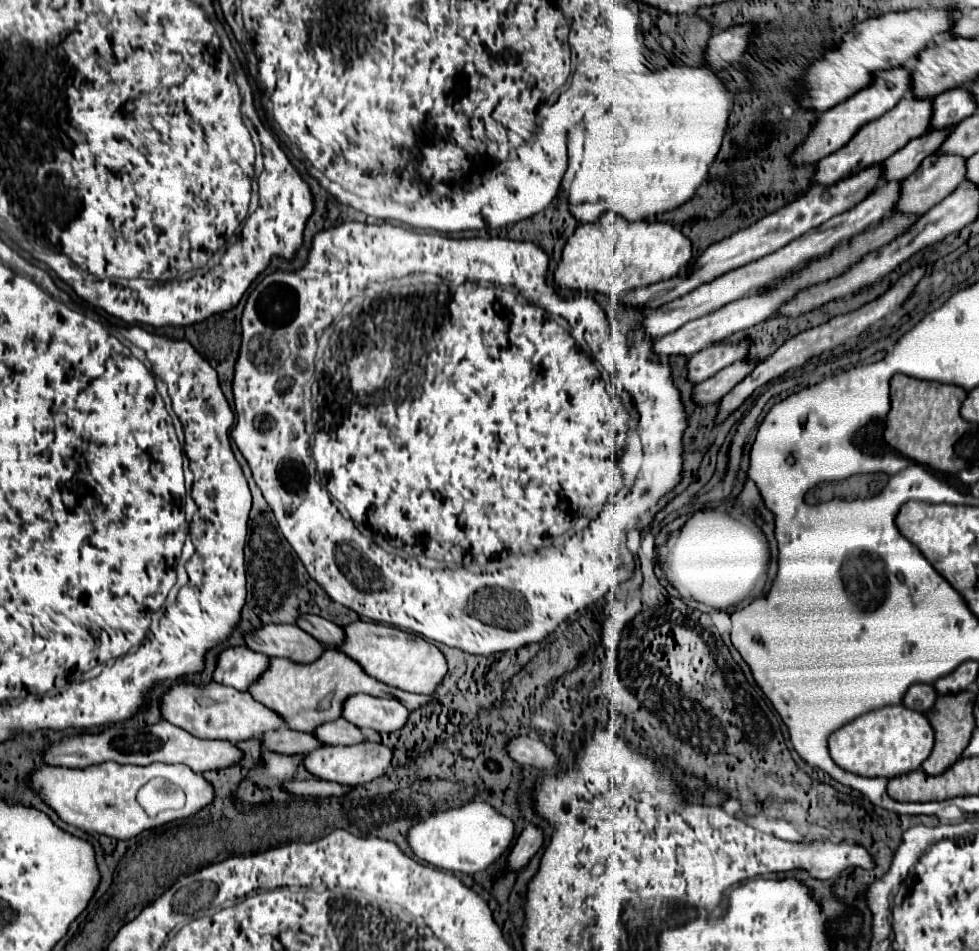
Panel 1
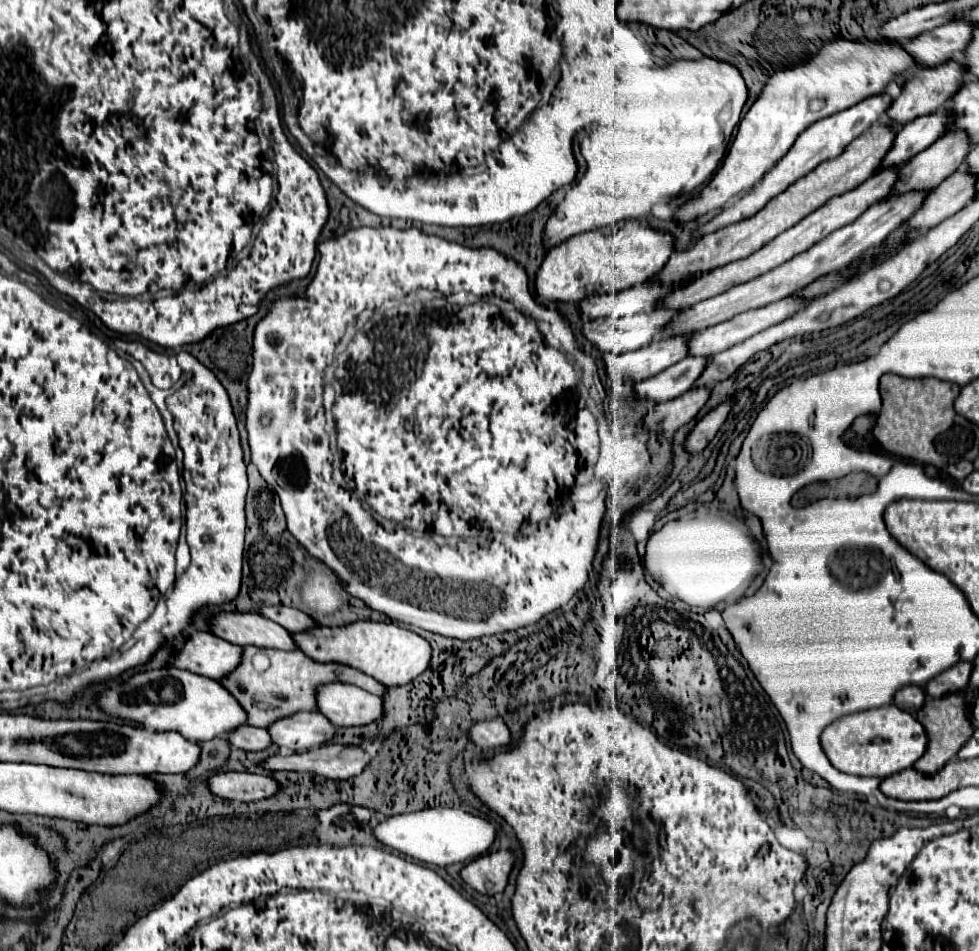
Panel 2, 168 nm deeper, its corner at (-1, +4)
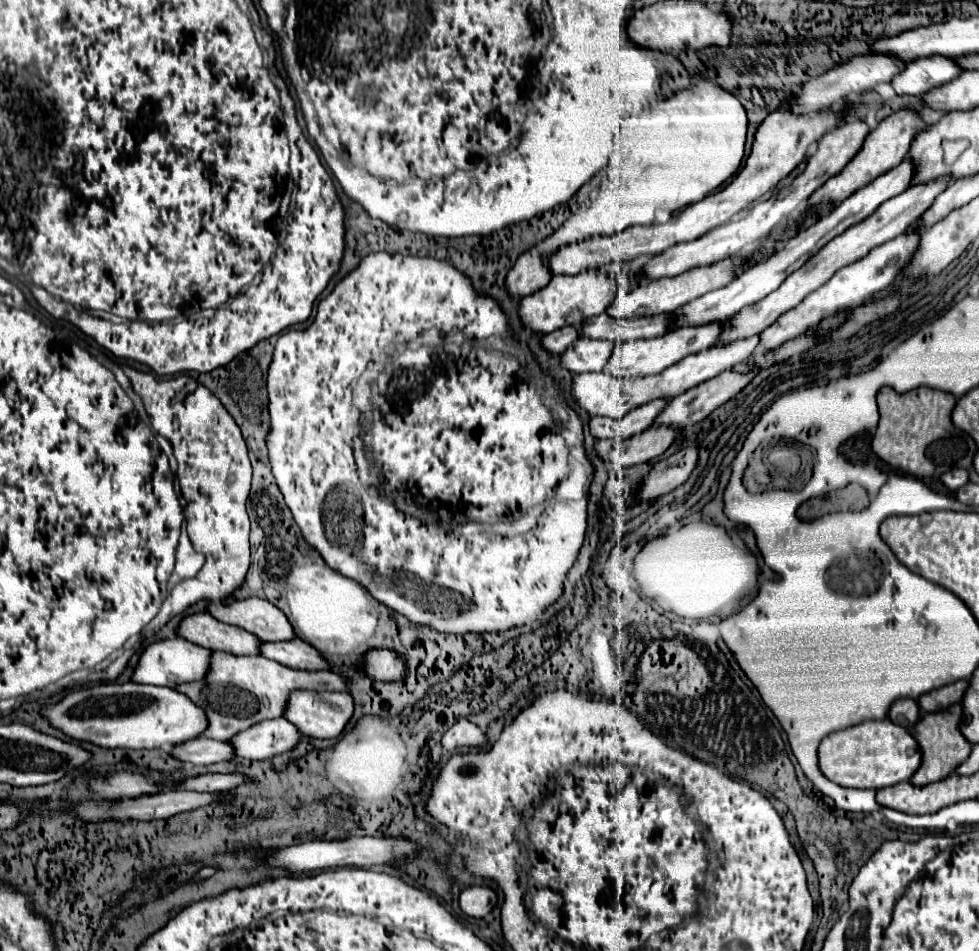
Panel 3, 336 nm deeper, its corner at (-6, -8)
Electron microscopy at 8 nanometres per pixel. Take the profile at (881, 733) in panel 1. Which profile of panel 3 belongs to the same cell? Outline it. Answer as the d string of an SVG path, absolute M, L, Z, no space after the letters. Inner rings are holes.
M869 720L847 730L833 732L819 746L819 768L825 776L851 788L885 788L909 780L921 766L921 748L917 740L891 720Z

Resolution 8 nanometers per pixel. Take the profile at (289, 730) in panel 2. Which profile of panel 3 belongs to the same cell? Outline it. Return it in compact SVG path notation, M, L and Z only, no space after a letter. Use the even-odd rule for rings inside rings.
M285 718L263 720L231 738L235 754L251 760L267 760L295 750L305 736Z

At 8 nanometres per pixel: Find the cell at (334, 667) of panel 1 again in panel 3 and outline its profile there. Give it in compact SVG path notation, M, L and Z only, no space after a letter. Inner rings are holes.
M213 652L209 674L191 684L177 686L179 692L185 692L195 704L205 706L209 728L203 732L205 738L215 740L231 740L239 732L251 728L251 724L259 724L261 720L281 718L287 710L287 700L295 690L337 690L349 692L349 680L335 672L307 672L293 670L275 660L263 656L233 656L227 652Z

